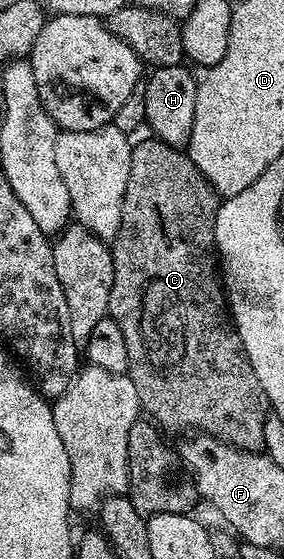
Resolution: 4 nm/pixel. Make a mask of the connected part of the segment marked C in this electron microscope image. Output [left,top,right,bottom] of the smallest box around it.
[108,139,268,453]

